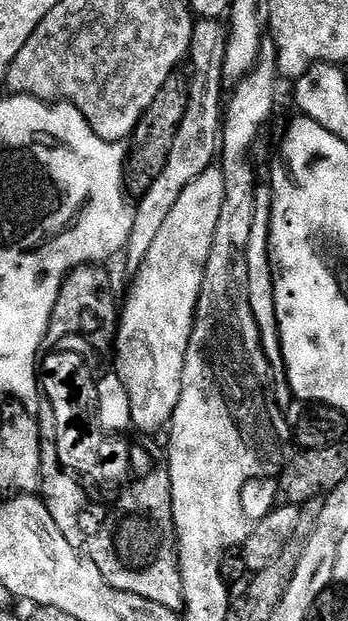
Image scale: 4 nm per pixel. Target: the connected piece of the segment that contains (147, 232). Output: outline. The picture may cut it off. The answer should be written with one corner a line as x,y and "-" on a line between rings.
200,18
192,26
191,44
187,50
186,62
191,63
189,72
190,99
180,124
177,125
176,135
173,137
172,149
169,151
168,161
155,178
146,184
147,192
143,200
138,200
133,229
129,237
128,246
148,247
153,245
153,237
157,237
165,217
169,217
169,209
177,205
177,197
185,193
185,185
189,185
197,177
201,177
207,167
212,166
217,159
217,135
211,132
211,123
207,120
207,103
203,98
207,95
207,78
211,75
211,62
216,62
221,51
221,40
224,38
224,28
211,23
210,18

